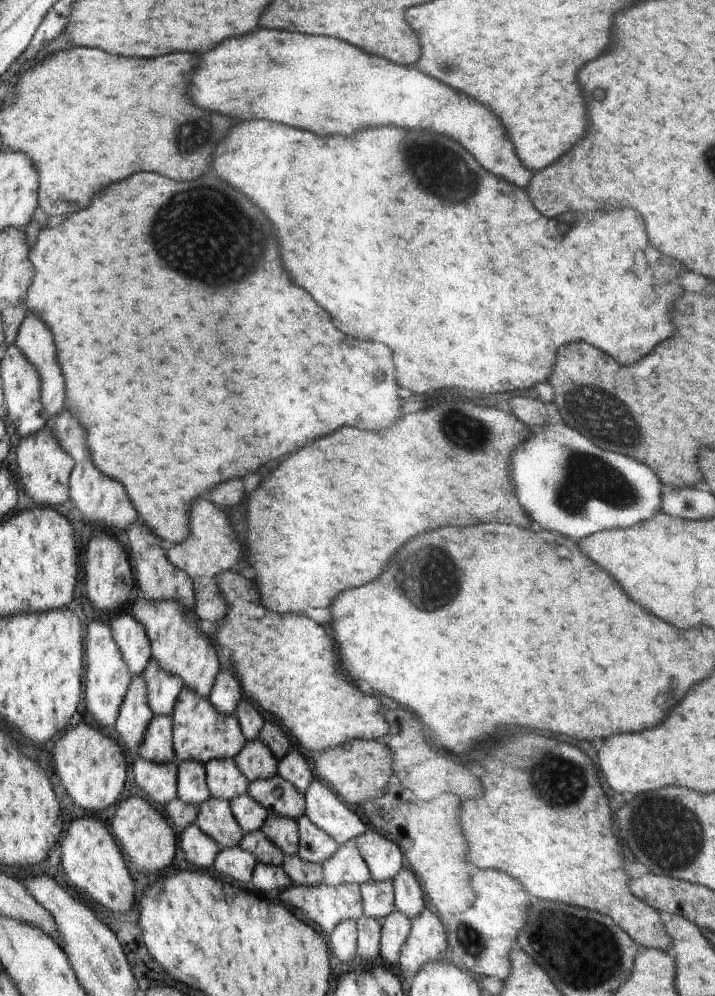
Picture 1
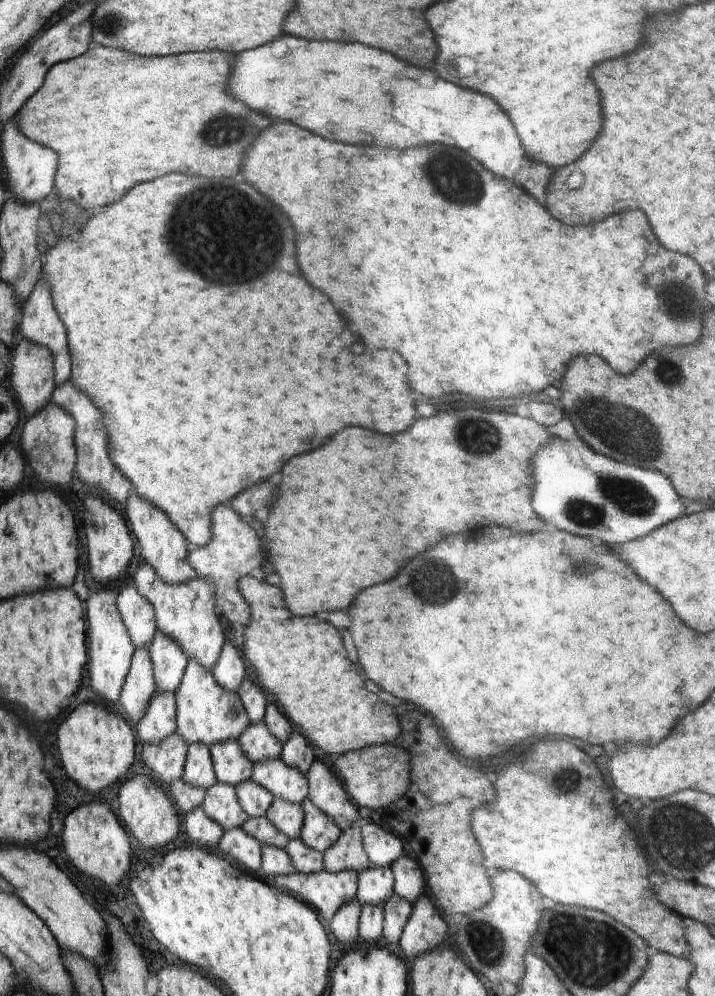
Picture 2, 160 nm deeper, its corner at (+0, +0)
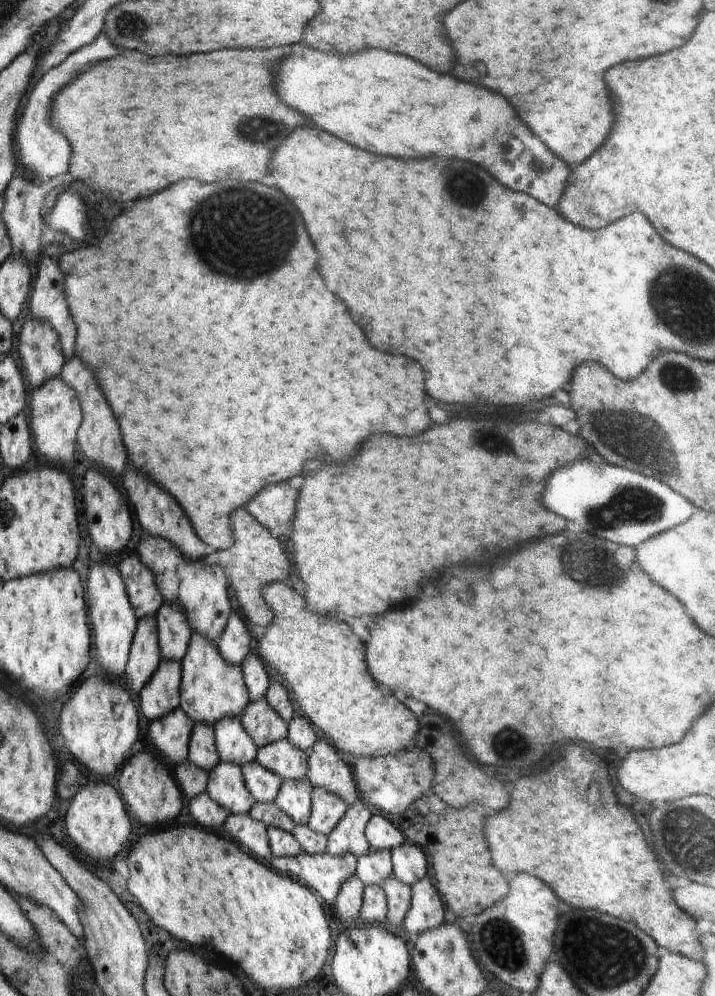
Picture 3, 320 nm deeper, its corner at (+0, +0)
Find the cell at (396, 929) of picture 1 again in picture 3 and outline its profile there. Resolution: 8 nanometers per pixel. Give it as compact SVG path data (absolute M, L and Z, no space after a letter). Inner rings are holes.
M393 874L381 884L387 896L387 920L399 925L406 916L411 903L411 886L399 881Z

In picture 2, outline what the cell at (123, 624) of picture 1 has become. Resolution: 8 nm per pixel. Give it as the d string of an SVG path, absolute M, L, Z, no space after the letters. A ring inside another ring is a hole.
M126 581L118 592L117 609L120 610L136 649L144 645L148 647L157 629L155 610L134 581Z

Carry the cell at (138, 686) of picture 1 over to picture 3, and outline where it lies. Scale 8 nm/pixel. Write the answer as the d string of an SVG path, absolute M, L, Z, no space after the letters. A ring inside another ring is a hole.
M157 615L138 618L138 631L135 633L126 666L129 685L139 693L154 676L161 661Z

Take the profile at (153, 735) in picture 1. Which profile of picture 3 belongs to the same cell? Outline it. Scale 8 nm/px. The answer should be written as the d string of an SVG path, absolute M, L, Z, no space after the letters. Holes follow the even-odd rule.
M162 660L149 683L139 692L140 710L149 722L179 706L180 683L181 662Z

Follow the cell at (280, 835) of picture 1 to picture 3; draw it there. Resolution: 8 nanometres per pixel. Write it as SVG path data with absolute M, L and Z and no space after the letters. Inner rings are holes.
M307 778L288 779L283 781L274 801L296 825L307 824L312 812L313 788L313 784Z

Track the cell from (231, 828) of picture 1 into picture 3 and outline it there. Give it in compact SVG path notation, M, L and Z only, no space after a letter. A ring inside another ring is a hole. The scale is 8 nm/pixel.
M219 761L207 772L208 796L224 805L230 813L248 813L256 802L254 796L246 788L240 765L233 762Z

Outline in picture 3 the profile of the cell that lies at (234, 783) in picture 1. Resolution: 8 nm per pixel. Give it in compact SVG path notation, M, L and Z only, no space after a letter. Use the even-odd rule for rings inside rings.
M224 717L215 722L213 729L220 761L233 762L242 768L258 758L257 744L238 717Z

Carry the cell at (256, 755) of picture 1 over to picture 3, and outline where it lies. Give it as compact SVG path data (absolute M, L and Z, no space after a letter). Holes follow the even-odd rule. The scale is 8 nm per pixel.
M265 696L250 702L241 721L257 748L287 738L289 724L270 706Z

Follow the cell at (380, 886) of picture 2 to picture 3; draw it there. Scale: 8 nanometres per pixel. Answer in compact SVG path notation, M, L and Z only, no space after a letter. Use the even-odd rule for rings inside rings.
M391 850L370 851L357 858L356 874L368 885L380 885L393 874Z

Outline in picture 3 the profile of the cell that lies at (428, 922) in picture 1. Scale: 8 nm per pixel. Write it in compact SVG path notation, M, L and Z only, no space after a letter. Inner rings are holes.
M428 875L411 884L411 903L404 917L404 928L412 934L434 928L444 922L444 906Z

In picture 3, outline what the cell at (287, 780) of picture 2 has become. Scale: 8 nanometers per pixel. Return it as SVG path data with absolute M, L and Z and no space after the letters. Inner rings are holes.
M287 738L271 742L258 748L258 761L272 772L278 773L284 781L307 778L308 751L301 751L289 743Z

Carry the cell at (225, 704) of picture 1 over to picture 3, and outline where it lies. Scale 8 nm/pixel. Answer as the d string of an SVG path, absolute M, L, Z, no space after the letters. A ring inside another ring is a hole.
M239 612L232 613L227 628L216 644L227 663L240 665L245 659L250 652L250 633L248 633L247 621Z

